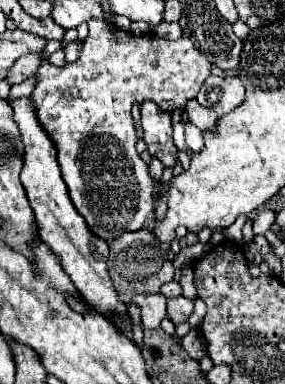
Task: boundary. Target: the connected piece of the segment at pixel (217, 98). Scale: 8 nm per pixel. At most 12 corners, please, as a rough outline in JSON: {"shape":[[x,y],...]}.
{"shape":[[210,76],[196,98],[224,116],[244,102],[238,76]]}

